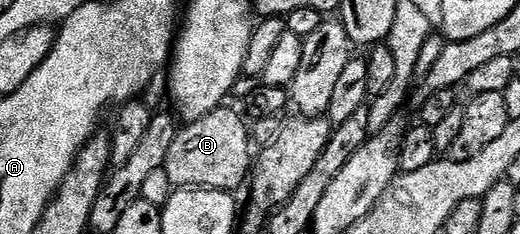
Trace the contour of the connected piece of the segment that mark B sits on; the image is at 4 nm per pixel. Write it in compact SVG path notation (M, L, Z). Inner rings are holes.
M227 107L214 108L205 118L190 121L180 127L177 138L173 138L173 147L169 149L169 158L163 168L176 189L213 188L217 192L234 193L235 188L248 183L253 167L249 124Z

